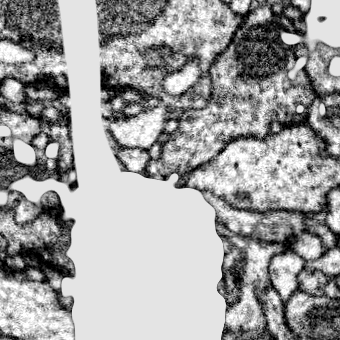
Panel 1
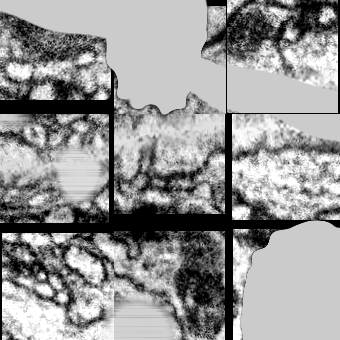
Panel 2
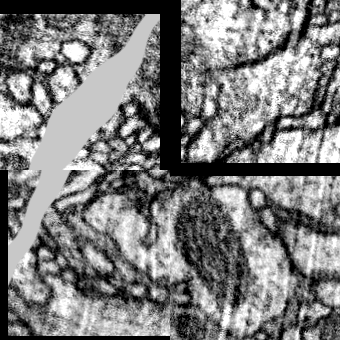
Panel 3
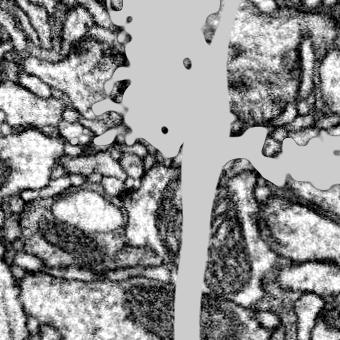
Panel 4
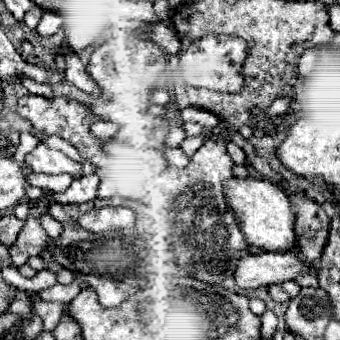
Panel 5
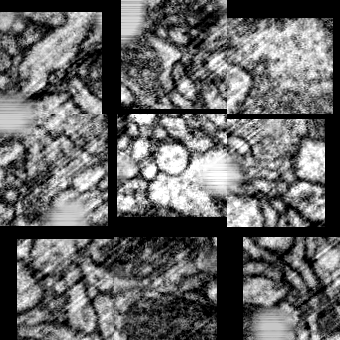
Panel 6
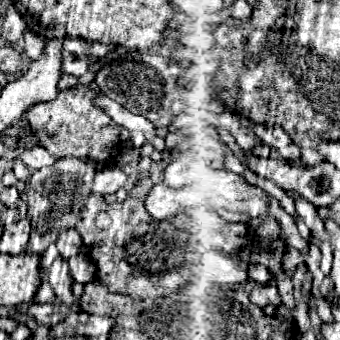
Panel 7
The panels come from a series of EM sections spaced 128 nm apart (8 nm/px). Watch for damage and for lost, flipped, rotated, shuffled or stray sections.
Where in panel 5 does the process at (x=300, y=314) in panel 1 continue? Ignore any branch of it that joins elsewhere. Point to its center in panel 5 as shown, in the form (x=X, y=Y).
(x=307, y=316)

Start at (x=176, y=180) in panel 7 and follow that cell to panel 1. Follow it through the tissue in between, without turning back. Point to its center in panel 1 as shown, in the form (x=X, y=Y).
(x=135, y=160)

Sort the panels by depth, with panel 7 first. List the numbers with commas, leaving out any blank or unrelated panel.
7, 6, 5, 4, 3, 2, 1

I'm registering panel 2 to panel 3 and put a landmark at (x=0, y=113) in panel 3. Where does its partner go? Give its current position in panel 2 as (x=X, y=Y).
(x=4, y=144)

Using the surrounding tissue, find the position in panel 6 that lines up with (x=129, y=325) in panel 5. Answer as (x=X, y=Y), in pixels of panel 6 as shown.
(x=116, y=327)

